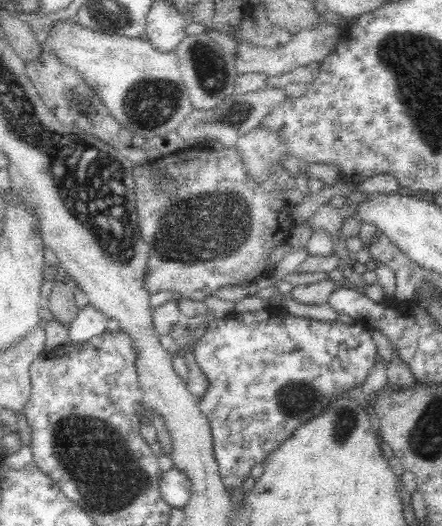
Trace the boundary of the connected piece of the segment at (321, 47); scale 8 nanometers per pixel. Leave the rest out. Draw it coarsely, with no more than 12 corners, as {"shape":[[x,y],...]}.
{"shape":[[320,21],[278,49],[237,46],[240,74],[273,76],[320,63],[340,30]]}

